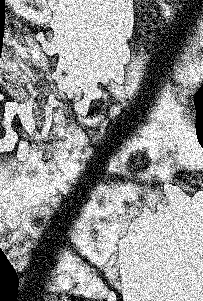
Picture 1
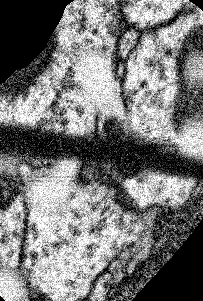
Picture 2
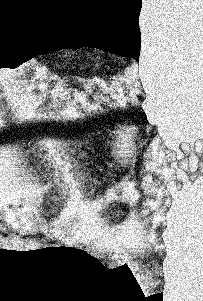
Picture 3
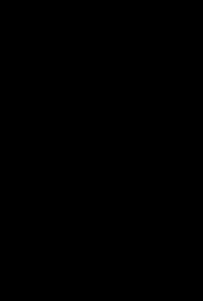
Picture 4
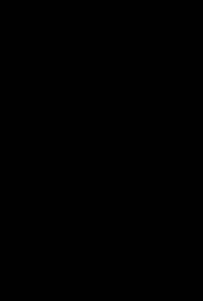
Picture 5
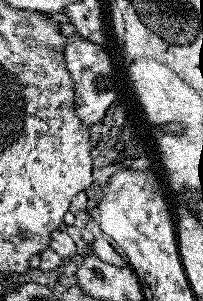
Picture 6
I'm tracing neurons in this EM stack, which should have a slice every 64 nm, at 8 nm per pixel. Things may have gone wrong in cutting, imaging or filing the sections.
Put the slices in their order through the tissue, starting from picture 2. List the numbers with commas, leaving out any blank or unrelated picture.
2, 1, 3, 6

